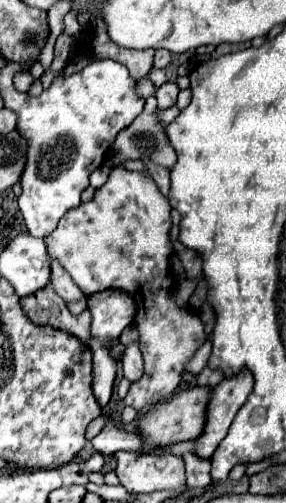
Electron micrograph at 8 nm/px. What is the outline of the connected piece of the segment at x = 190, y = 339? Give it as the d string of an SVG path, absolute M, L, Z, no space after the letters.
M114 167L108 175L108 181L94 191L94 197L88 203L80 203L78 207L70 209L60 219L58 227L48 237L44 237L48 255L68 271L68 275L76 285L80 285L84 295L92 295L104 289L124 289L136 301L136 329L140 333L138 345L144 357L144 375L130 385L128 395L124 397L124 405L130 405L138 411L154 407L178 391L186 363L208 339L202 319L186 305L180 307L174 297L174 281L170 277L170 255L174 251L170 241L170 209L172 207L168 199L160 195L156 183L150 177L128 171L124 167Z

